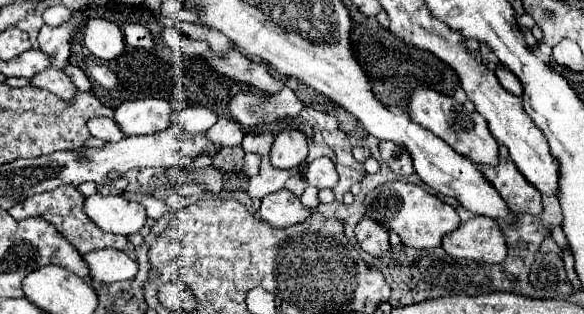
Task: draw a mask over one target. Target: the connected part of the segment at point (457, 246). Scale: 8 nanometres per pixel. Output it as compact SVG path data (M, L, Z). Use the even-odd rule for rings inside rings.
M471 217L443 237L441 247L457 257L483 263L503 263L507 257L505 237L495 219Z

